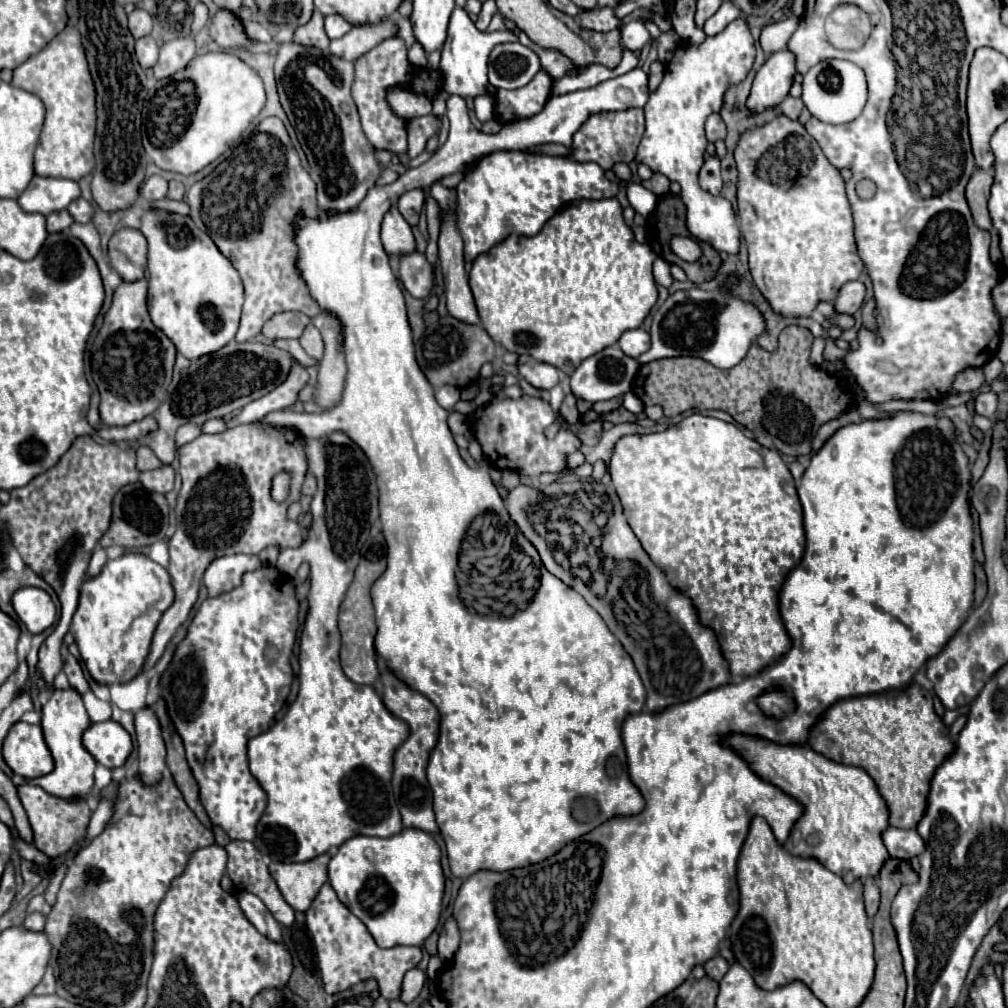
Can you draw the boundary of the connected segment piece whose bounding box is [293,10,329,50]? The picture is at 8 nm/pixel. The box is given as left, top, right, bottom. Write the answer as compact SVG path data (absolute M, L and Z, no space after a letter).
M319 10L313 12L313 18L305 26L299 26L295 30L293 42L303 46L315 46L319 50L325 50L329 46L329 38L323 30L323 14Z

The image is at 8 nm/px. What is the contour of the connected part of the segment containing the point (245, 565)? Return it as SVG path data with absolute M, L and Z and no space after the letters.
M233 554L213 560L203 576L209 596L219 596L223 592L233 590L235 586L241 584L241 574L247 570L255 570L257 566L259 558L249 554Z

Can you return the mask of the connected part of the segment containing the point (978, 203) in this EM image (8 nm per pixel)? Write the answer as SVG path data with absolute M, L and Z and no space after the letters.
M981 168L973 172L967 184L967 202L971 208L973 220L981 230L991 230L991 216L987 210L991 184L993 184L993 170L981 170Z

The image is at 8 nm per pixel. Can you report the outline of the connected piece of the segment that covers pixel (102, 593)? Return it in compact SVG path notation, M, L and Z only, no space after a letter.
M129 552L107 560L95 578L83 582L71 632L75 634L81 660L97 684L123 684L141 674L153 632L173 598L169 572L145 554Z

